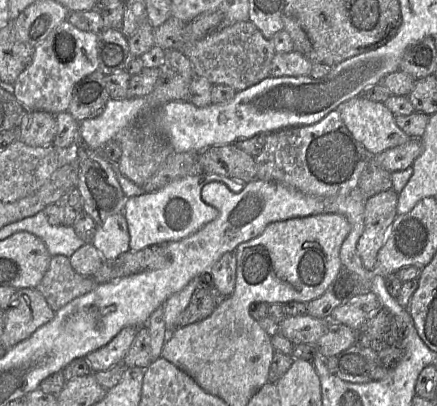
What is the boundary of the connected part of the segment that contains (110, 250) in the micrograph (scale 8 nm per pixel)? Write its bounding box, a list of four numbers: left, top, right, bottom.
[91,212,130,260]

